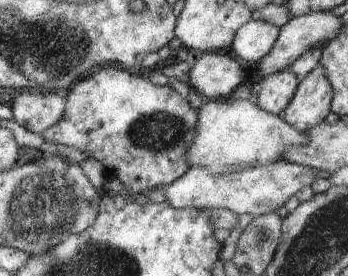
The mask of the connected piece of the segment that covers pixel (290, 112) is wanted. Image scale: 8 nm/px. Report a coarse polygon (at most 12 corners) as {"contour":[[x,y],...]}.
{"contour":[[318,65],[279,115],[307,132],[328,117],[331,83]]}

